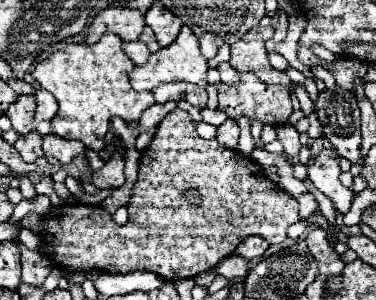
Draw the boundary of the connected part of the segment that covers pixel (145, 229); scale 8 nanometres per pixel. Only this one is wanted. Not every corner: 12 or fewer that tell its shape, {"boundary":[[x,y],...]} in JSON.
{"boundary":[[181,108],[141,152],[115,224],[47,214],[71,272],[193,278],[247,236],[281,244],[297,200]]}

